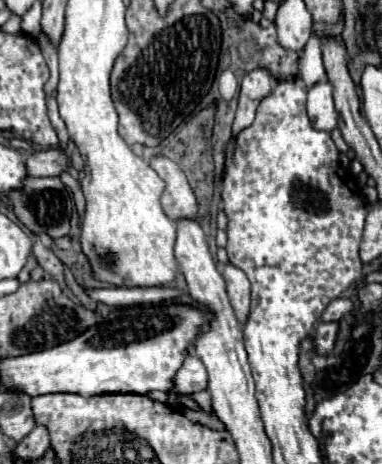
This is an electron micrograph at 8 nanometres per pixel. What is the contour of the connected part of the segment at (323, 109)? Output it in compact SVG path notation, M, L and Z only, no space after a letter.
M323 80L307 90L307 114L317 130L331 132L337 126L337 112L333 106L333 86Z

